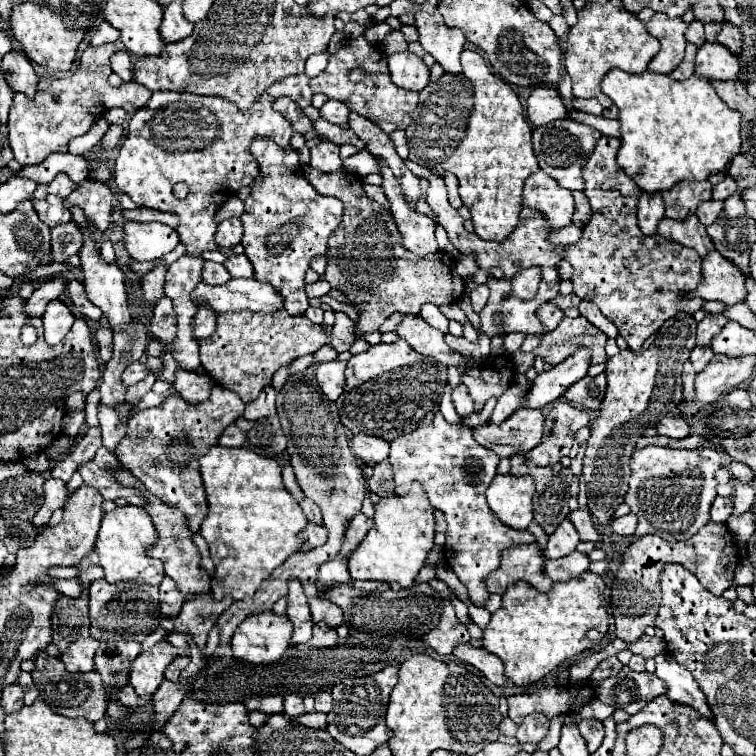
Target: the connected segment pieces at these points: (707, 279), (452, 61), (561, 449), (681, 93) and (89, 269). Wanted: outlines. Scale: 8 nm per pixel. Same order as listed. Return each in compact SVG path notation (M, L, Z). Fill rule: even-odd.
M712 250L702 260L702 280L694 290L682 290L686 298L702 298L702 300L718 300L726 306L734 306L746 298L746 276L728 264L728 260Z
M416 12L416 28L420 32L420 44L424 46L424 50L428 54L434 56L434 60L444 68L444 72L448 74L462 74L462 66L460 66L460 54L466 48L466 38L460 30L448 28L442 20L442 16L438 14L428 14L428 12Z
M558 400L552 406L554 408L546 412L544 440L536 448L526 452L526 458L536 466L550 466L568 456L574 444L574 434L590 422L586 410L578 410L566 400Z
M614 68L600 82L600 90L618 106L620 114L622 136L616 162L642 192L664 192L682 180L708 180L712 174L726 172L732 158L740 152L740 116L722 102L710 80L690 76L678 82L666 74L628 74Z
M72 206L72 220L74 224L80 228L82 232L82 248L80 248L80 262L82 262L82 284L86 288L86 296L88 300L98 306L104 316L108 316L110 320L110 328L126 328L126 324L130 324L130 310L128 310L128 296L126 296L126 288L124 288L124 272L120 268L120 264L114 262L106 262L98 250L98 242L96 236L92 232L90 220L86 218L86 214L82 212L82 208Z

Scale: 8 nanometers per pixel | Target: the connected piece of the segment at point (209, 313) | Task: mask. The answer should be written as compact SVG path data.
M200 308L196 318L194 318L194 334L196 338L204 338L210 336L216 330L216 316L218 312L210 310L210 308Z

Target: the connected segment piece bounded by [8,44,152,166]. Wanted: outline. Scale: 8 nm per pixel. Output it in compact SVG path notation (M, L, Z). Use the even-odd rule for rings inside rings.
M102 44L98 48L88 46L82 54L78 70L64 80L54 80L54 78L42 78L38 82L38 92L34 100L26 100L22 94L14 94L14 102L10 108L10 118L8 118L8 138L10 138L10 148L14 152L14 158L24 164L38 164L46 160L52 152L66 152L68 142L74 136L82 136L86 128L92 126L92 122L103 116L110 108L126 108L128 112L134 112L150 100L152 92L138 84L122 84L120 88L112 88L108 84L110 76L110 56L118 50L116 44Z

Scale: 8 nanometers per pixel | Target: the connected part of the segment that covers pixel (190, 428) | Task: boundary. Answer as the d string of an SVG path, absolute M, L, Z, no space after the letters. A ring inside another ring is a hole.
M214 386L210 398L196 406L188 406L182 398L166 398L160 406L130 416L126 436L116 446L116 456L124 468L130 468L130 472L134 472L134 476L138 476L154 496L186 514L190 530L194 532L194 542L202 552L202 568L206 568L210 578L214 566L206 552L206 542L200 536L200 522L206 518L208 504L198 472L198 458L218 442L224 428L234 424L242 412L244 402L240 396L222 386Z

